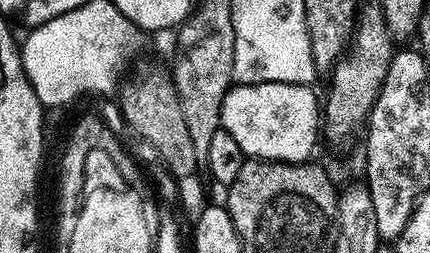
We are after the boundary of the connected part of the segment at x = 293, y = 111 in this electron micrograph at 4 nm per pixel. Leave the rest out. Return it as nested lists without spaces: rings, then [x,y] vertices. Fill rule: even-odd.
[[[271,81],[270,83],[258,83],[257,85],[241,85],[239,83],[233,84],[228,93],[224,97],[222,103],[222,115],[220,116],[221,126],[227,127],[230,135],[234,135],[234,140],[238,142],[238,147],[242,147],[245,158],[255,159],[257,161],[308,161],[311,158],[311,153],[316,149],[316,137],[318,141],[318,134],[322,129],[322,105],[318,100],[316,102],[315,88],[307,85],[291,85],[290,83],[278,83]]]

